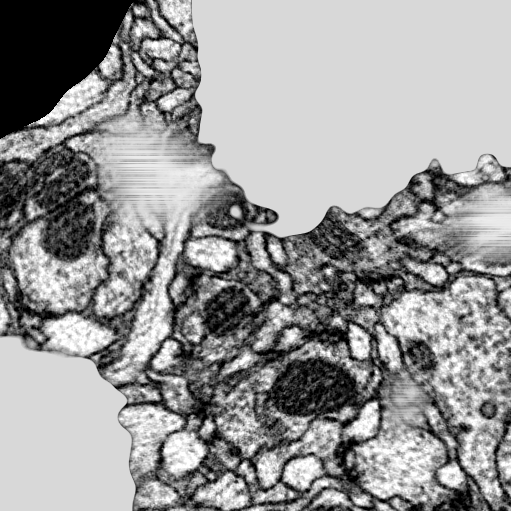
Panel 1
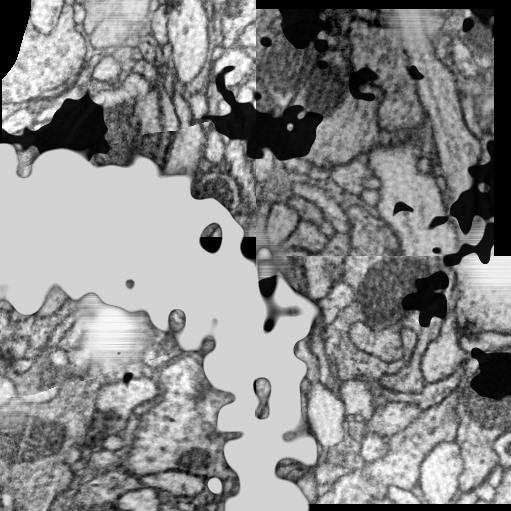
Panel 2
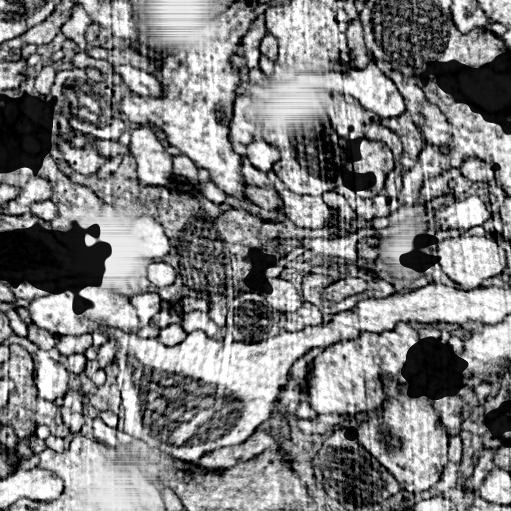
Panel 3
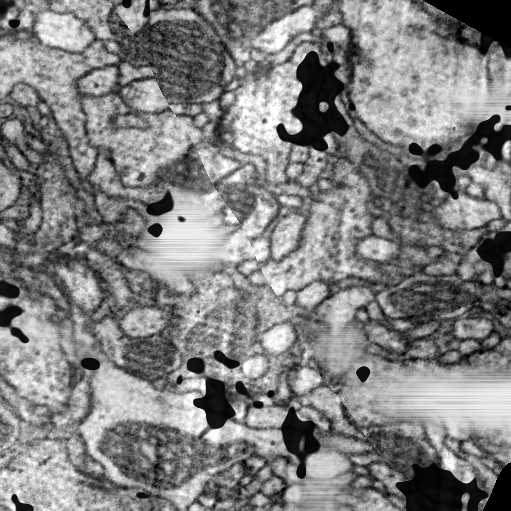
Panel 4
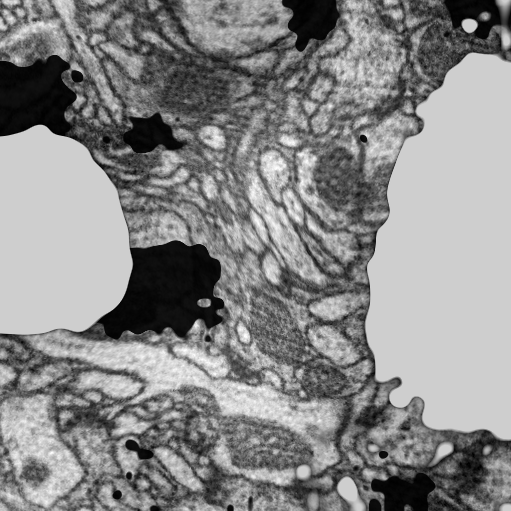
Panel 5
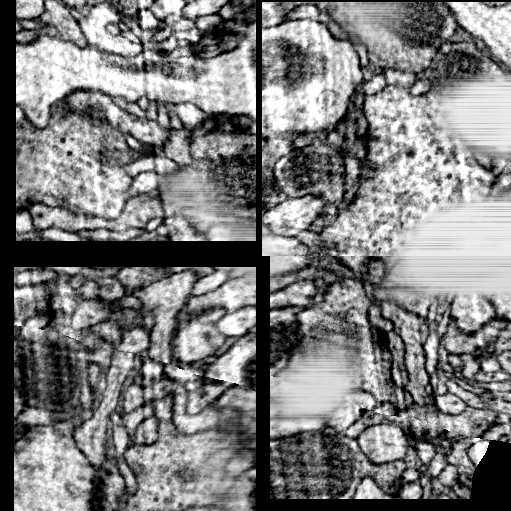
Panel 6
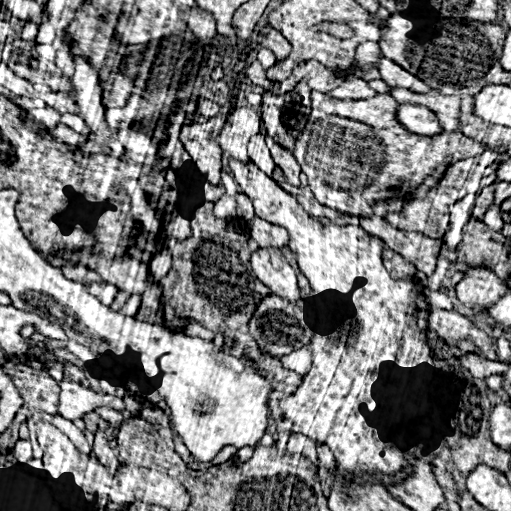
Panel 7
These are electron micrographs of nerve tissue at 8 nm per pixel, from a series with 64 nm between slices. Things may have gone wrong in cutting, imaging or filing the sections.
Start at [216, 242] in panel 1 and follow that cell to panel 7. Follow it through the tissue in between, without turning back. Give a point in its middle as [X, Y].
[273, 269]

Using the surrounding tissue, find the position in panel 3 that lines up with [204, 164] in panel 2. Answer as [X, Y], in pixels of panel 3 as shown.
[218, 337]

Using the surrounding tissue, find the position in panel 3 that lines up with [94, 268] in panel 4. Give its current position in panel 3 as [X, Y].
[342, 272]

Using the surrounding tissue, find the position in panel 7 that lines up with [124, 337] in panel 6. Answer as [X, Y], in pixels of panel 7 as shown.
[192, 105]

